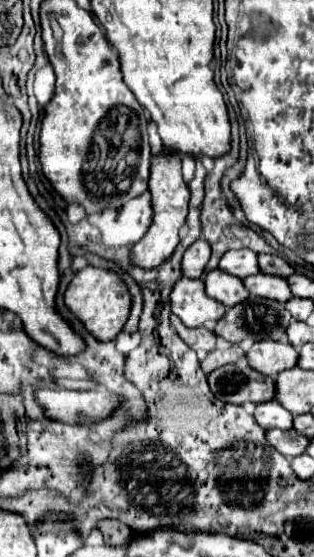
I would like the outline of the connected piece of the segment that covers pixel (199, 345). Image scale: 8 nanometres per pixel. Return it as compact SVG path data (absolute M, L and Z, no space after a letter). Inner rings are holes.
M170 317L172 321L172 327L176 329L176 333L194 349L194 351L212 351L216 347L216 333L212 333L210 329L206 327L196 327L196 329L190 329L186 325L182 325L182 321L178 321L178 317Z

